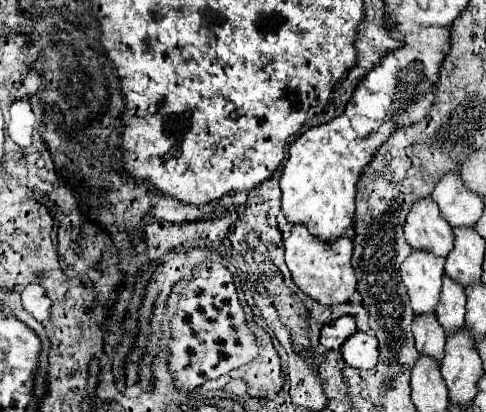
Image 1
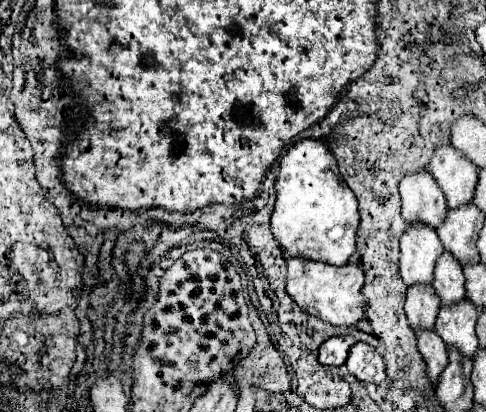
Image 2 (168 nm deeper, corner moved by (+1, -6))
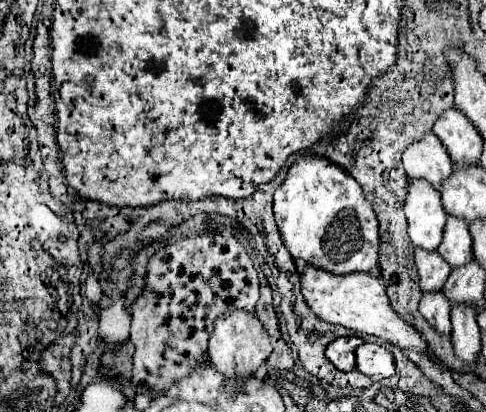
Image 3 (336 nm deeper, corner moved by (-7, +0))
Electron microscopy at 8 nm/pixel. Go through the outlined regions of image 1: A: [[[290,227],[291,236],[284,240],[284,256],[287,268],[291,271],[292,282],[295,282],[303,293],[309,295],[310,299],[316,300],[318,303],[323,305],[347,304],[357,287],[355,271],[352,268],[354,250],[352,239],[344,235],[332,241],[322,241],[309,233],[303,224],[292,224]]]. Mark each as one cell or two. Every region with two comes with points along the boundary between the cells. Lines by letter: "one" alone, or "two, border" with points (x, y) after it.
A: one

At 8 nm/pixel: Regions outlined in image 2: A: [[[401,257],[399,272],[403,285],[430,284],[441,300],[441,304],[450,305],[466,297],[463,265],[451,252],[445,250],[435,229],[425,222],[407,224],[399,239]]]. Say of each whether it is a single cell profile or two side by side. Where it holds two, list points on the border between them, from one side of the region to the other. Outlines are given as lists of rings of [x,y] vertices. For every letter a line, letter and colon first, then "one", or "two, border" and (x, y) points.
A: two, border (444, 249), (435, 261), (431, 284)

